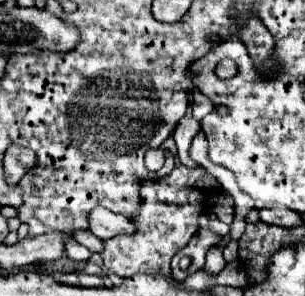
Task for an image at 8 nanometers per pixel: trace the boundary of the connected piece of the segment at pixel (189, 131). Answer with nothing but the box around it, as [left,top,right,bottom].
[174,117,200,168]

